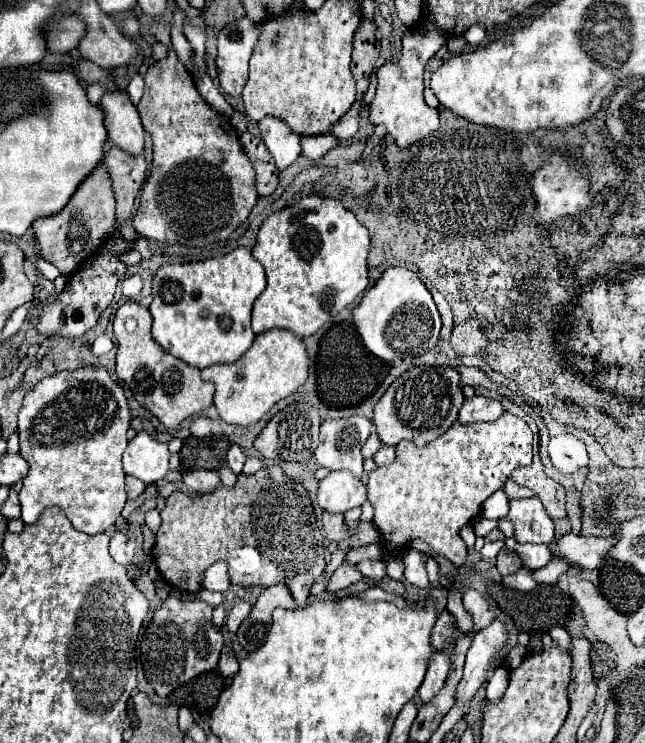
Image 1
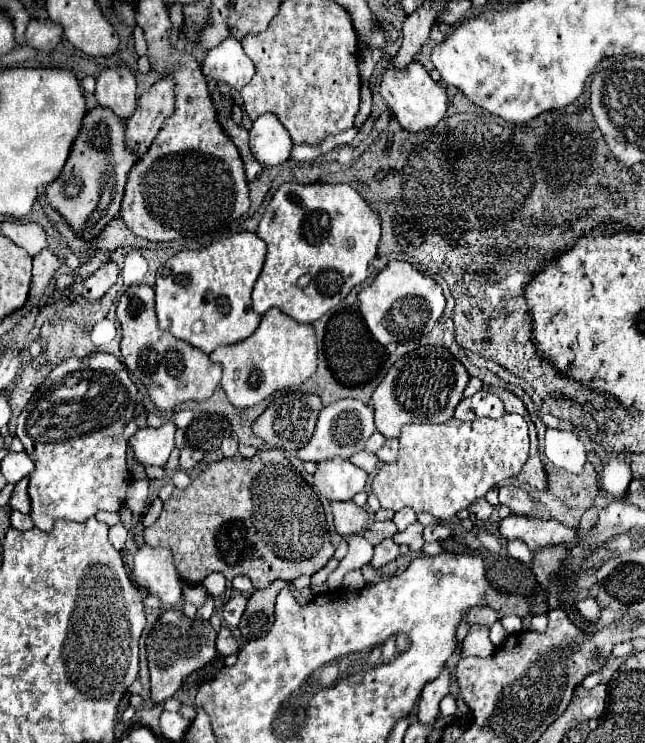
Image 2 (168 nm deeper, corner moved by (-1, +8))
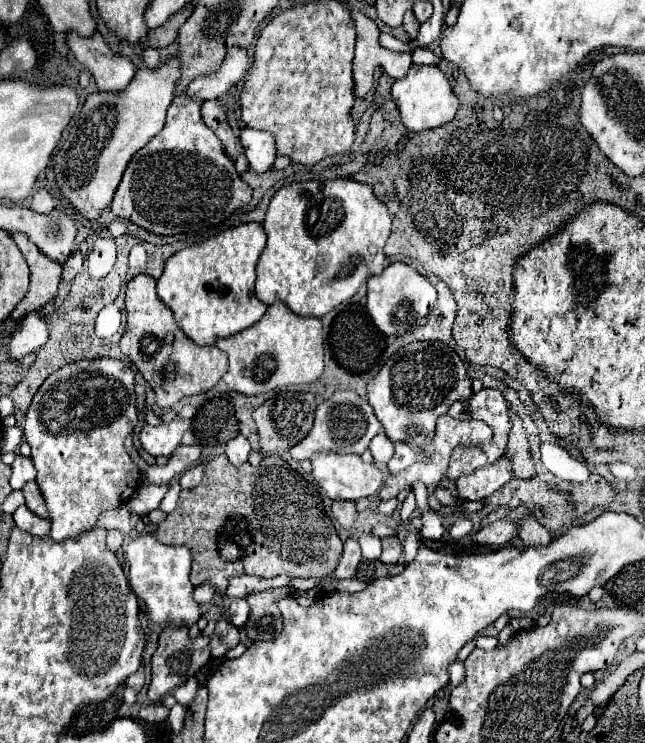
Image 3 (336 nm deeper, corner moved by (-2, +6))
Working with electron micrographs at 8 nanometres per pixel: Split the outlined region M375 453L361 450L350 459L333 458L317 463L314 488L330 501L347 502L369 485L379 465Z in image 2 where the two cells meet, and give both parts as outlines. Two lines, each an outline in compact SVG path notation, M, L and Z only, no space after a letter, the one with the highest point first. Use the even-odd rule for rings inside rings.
M361 450L361 452L354 454L349 460L358 468L366 471L370 478L374 477L380 463L375 453L368 453L366 450Z
M333 458L317 463L314 488L330 501L347 502L369 485L370 477L349 459Z

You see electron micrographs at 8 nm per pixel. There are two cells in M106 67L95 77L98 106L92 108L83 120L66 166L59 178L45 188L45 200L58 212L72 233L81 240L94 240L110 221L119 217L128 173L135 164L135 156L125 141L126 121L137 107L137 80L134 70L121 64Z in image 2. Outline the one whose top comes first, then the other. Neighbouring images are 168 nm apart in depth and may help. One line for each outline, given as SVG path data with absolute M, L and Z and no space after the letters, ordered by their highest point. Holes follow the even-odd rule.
M121 64L106 67L95 77L96 101L102 108L112 110L120 120L129 121L137 107L137 80L134 70Z
M97 106L86 114L66 166L59 178L45 188L45 200L58 212L72 233L81 240L94 240L110 221L119 217L128 173L135 164L135 156L125 141L126 124L112 110Z

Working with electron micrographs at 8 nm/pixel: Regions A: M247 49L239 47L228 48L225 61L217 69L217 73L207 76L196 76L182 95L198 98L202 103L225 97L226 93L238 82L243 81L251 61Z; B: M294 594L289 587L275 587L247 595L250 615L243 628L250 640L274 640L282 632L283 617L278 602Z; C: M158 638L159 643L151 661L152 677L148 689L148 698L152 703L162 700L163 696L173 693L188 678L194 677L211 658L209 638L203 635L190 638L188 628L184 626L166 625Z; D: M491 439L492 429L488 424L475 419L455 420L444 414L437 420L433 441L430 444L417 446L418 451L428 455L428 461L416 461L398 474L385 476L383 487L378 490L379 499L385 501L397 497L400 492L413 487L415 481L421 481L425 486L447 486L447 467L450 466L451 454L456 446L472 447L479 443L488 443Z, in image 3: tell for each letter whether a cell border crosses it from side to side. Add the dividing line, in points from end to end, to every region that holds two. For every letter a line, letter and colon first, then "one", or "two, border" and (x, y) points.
A: one
B: one
C: one
D: one

